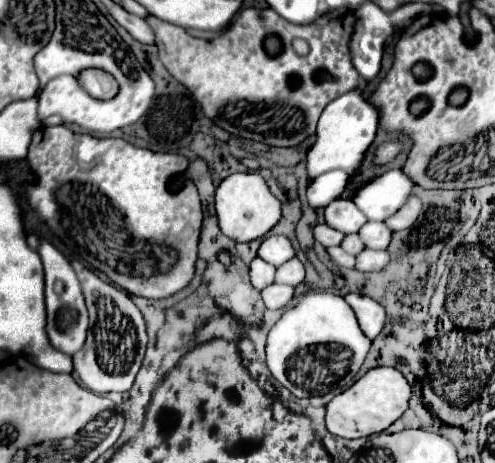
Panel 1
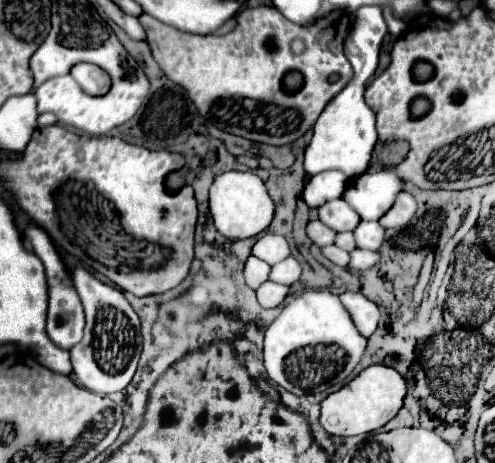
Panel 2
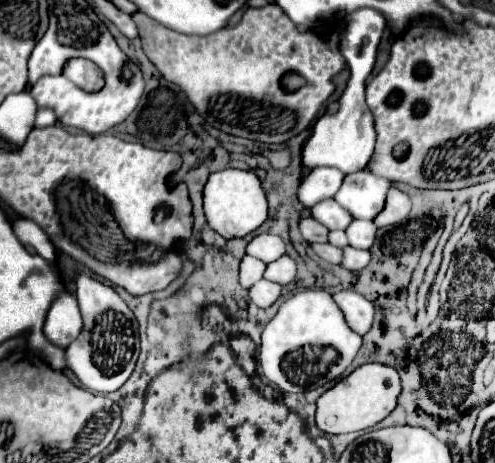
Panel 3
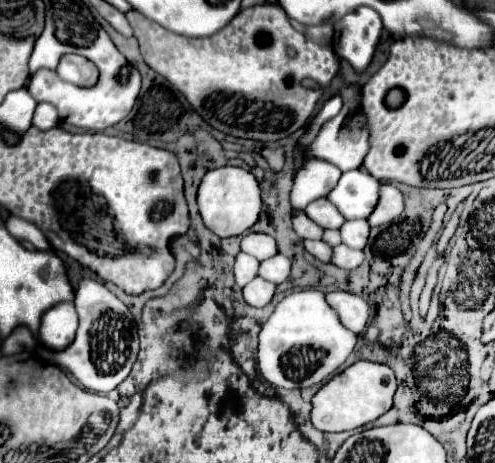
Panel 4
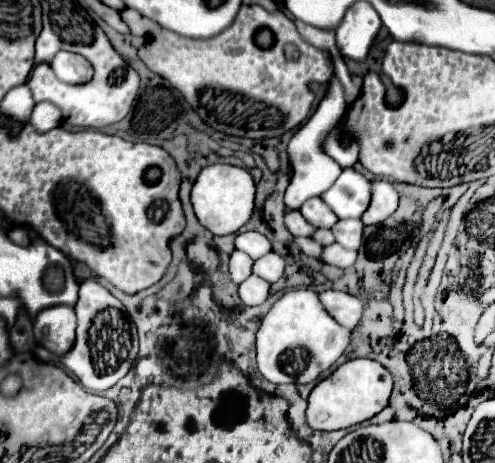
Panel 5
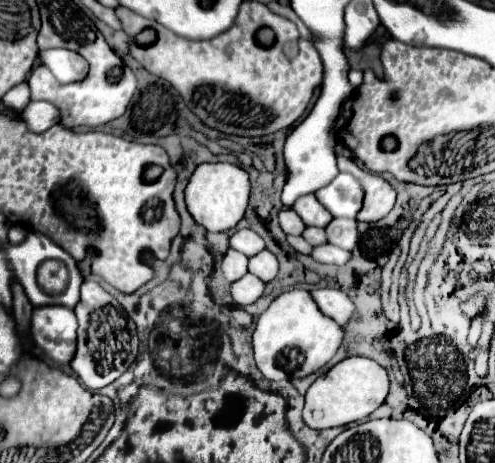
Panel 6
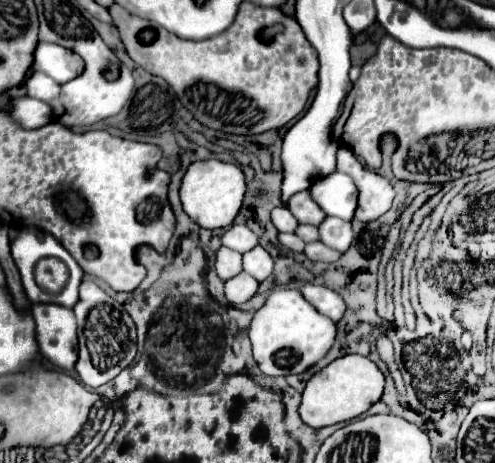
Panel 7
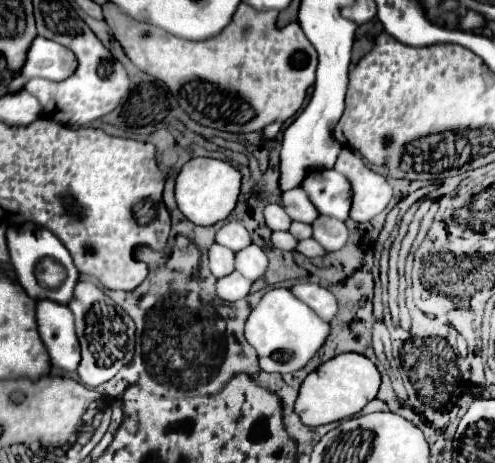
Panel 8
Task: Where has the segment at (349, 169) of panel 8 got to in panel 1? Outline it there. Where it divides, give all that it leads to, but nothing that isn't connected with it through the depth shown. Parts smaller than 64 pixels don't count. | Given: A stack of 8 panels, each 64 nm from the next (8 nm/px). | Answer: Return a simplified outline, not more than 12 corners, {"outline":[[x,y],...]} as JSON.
{"outline":[[420,198],[408,204],[386,220],[390,230],[412,228],[418,220]]}

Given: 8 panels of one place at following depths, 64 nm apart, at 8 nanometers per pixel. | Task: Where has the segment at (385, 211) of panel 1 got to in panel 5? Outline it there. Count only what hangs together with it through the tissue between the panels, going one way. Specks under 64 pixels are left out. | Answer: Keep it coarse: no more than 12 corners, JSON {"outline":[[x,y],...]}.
{"outline":[[346,168],[322,200],[338,218],[360,218],[370,178]]}

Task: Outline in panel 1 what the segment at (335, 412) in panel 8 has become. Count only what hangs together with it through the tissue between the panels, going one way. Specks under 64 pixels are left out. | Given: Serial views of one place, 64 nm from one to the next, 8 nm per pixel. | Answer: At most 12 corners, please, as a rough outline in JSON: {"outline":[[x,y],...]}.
{"outline":[[372,368],[326,406],[340,438],[384,432],[412,386],[396,368]]}

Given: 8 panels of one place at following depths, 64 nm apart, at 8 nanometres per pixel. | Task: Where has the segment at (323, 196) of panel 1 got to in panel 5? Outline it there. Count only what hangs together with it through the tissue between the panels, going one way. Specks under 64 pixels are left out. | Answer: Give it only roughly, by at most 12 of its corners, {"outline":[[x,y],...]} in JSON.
{"outline":[[334,76],[312,118],[288,144],[292,180],[284,202],[298,210],[342,168],[322,140],[346,112]]}

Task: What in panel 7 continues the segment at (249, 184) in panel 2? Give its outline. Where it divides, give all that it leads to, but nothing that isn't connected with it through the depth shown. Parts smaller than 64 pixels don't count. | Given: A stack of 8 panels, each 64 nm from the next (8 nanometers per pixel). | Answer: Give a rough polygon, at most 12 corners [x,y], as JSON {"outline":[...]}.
{"outline":[[220,160],[190,164],[184,212],[202,228],[228,228],[246,178]]}

